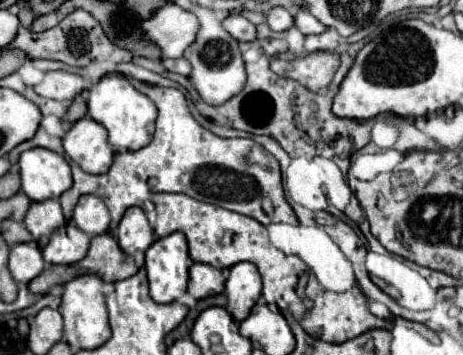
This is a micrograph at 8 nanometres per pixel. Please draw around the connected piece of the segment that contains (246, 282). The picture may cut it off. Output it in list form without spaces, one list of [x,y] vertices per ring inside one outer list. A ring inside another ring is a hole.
[[[240,262],[230,268],[226,280],[226,296],[228,306],[226,310],[232,314],[236,322],[242,322],[262,292],[262,280],[258,268],[252,262]]]

